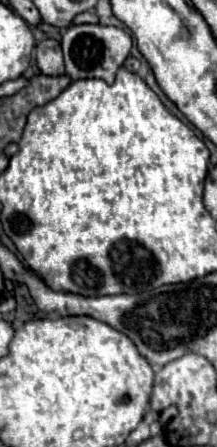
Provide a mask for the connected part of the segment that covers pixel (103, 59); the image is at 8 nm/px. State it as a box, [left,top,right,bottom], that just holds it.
[62,24,132,84]

